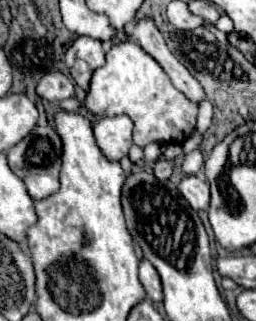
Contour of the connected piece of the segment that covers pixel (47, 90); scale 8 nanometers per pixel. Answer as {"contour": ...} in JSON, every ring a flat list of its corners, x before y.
{"contour":[[49,72,39,80,37,94,43,100,59,102,59,100,65,100,65,98,71,98,75,94,75,90,73,90,73,82,65,74]]}

